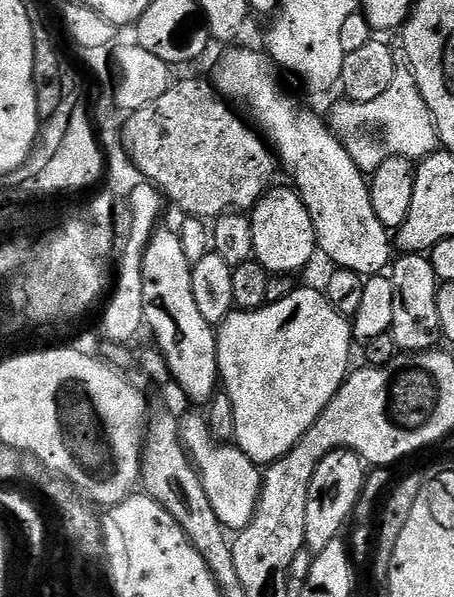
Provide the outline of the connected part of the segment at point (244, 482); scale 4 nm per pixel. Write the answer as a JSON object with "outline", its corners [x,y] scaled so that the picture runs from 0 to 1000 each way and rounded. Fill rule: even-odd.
{"outline":[[[445,695],[401,698],[394,704],[394,732],[421,776],[447,799],[452,827],[460,827],[460,848],[469,848],[469,861],[478,861],[491,883],[502,888],[544,884],[566,854],[579,819],[573,779],[557,776],[515,742],[474,737],[465,715]]]}

